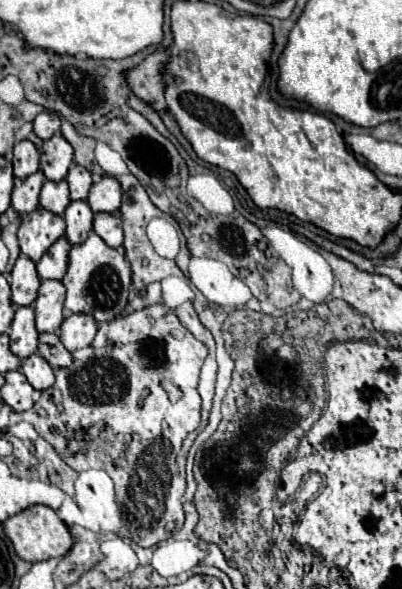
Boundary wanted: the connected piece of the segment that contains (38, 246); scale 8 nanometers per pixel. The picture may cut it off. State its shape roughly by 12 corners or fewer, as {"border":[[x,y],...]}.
{"border":[[42,206],[26,214],[20,248],[34,262],[62,236],[64,218]]}

